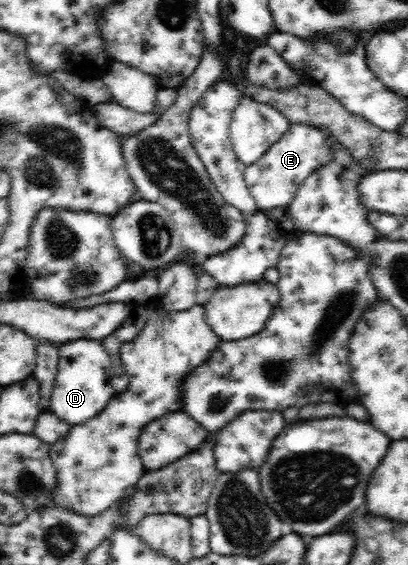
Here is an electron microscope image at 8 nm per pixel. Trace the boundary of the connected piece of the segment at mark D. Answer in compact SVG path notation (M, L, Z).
M72 340L60 345L58 354L55 389L48 409L70 425L80 425L96 417L116 397L112 381L117 373L101 340Z

